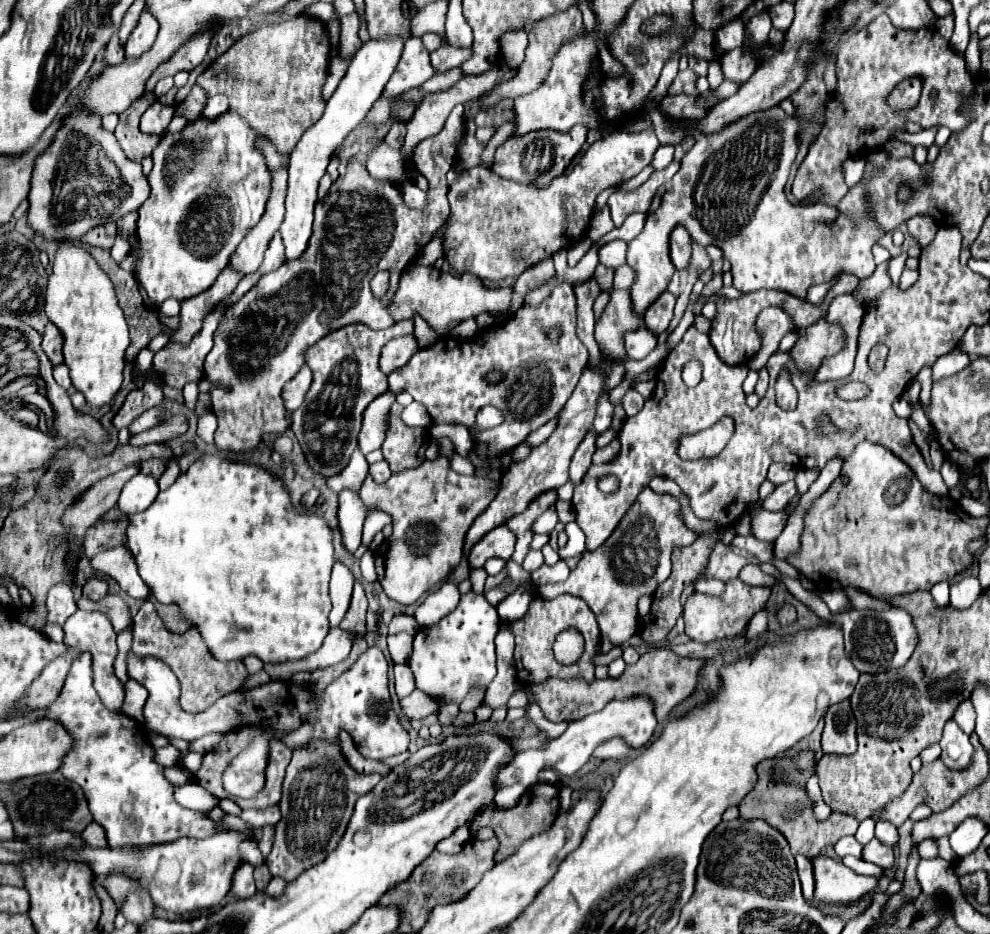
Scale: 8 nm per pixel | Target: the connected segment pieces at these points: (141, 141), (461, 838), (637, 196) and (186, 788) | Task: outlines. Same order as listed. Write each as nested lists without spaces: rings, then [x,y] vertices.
[[[140,97],[124,113],[119,115],[119,122],[116,126],[114,135],[118,137],[120,147],[124,149],[124,153],[128,153],[130,159],[140,161],[146,155],[150,155],[154,151],[154,147],[158,145],[160,137],[158,135],[144,135],[140,130],[140,112],[131,112],[129,109],[147,109],[150,106],[149,101]]]
[[[464,825],[464,827],[460,827],[458,831],[454,831],[448,839],[442,839],[438,845],[436,845],[436,849],[440,851],[440,853],[448,853],[448,855],[454,855],[454,853],[460,853],[462,851],[462,847],[464,847],[464,843],[470,839],[470,831],[468,831],[468,827]]]
[[[672,161],[666,169],[662,171],[654,171],[648,181],[644,181],[638,189],[634,191],[614,191],[608,198],[607,204],[610,208],[610,214],[613,223],[618,223],[620,227],[624,219],[632,213],[646,213],[650,203],[652,203],[652,197],[656,195],[658,187],[664,185],[668,179],[672,179],[672,175],[678,171],[678,161]]]
[[[188,781],[184,785],[176,785],[174,799],[178,805],[182,805],[186,809],[194,809],[194,811],[208,811],[218,805],[218,799],[214,795],[210,797],[210,793],[202,791],[202,787],[194,781]]]

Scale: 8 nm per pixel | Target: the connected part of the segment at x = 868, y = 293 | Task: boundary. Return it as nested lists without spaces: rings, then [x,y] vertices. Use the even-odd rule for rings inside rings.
[[[888,261],[886,263],[880,263],[878,267],[876,267],[876,271],[868,277],[868,279],[864,279],[864,281],[860,281],[860,285],[856,287],[856,291],[854,291],[854,297],[862,303],[868,303],[870,299],[874,299],[874,297],[878,297],[882,291],[886,291],[888,287],[892,285],[892,281],[890,281],[890,275],[888,275]]]

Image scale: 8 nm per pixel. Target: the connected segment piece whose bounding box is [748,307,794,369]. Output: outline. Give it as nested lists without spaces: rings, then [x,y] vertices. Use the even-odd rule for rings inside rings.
[[[778,307],[764,309],[762,315],[756,320],[756,328],[762,336],[762,349],[756,353],[754,359],[750,359],[748,363],[750,369],[762,369],[768,357],[778,349],[782,335],[794,331],[790,319]]]

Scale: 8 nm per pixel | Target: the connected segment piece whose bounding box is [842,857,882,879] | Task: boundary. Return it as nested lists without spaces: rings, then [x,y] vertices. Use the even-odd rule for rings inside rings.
[[[844,857],[842,863],[844,863],[846,867],[850,867],[852,871],[860,873],[860,875],[874,875],[876,879],[882,877],[882,869],[880,869],[878,865],[874,865],[874,863],[866,863],[866,861],[856,859],[856,857]]]

